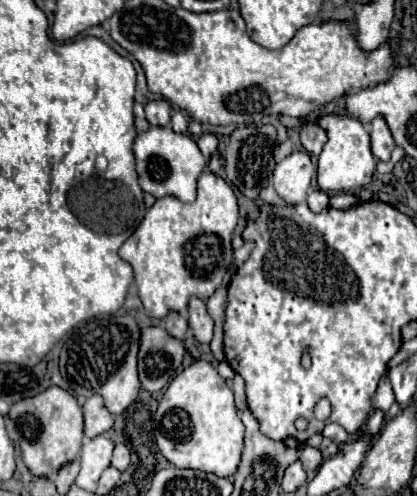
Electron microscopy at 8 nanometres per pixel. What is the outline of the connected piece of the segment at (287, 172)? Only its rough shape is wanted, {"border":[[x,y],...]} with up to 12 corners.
{"border":[[292,153],[274,169],[282,203],[304,203],[316,173],[308,153]]}

